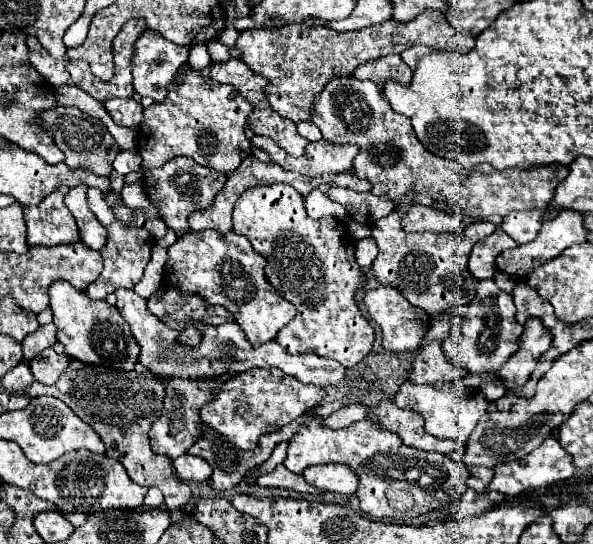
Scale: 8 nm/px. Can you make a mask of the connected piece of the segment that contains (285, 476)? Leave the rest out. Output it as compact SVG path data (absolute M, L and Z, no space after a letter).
M277 466L275 472L263 474L257 480L265 488L285 488L285 490L295 490L295 492L305 492L305 494L317 494L323 490L315 490L315 486L307 484L301 474L291 474L285 466Z

